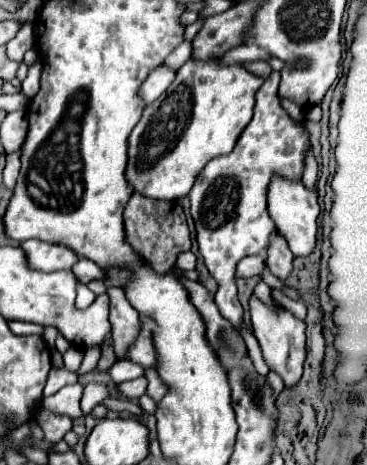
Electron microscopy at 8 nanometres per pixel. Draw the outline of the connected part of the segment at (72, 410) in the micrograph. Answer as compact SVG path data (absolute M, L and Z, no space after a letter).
M80 382L70 384L66 388L60 388L60 392L56 392L54 396L44 398L42 400L42 406L46 410L58 412L58 414L68 414L70 418L76 419L78 416L82 416L82 410L80 410L82 390L84 390L84 386Z

